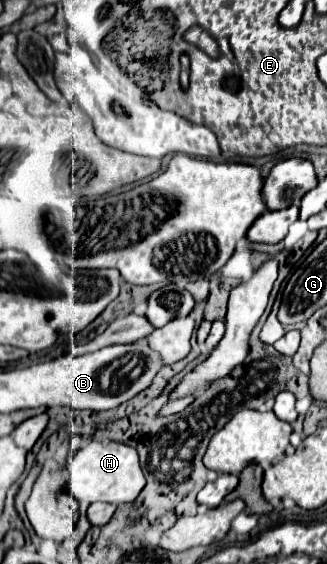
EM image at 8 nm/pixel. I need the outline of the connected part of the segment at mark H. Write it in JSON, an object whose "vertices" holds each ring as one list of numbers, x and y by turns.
{"vertices":[[92,440,88,446,78,450,68,458,68,490,74,494,74,498,80,504,92,504,92,502,132,502,142,492,146,478,140,468,138,452,136,448,124,444,124,442,98,442]]}

